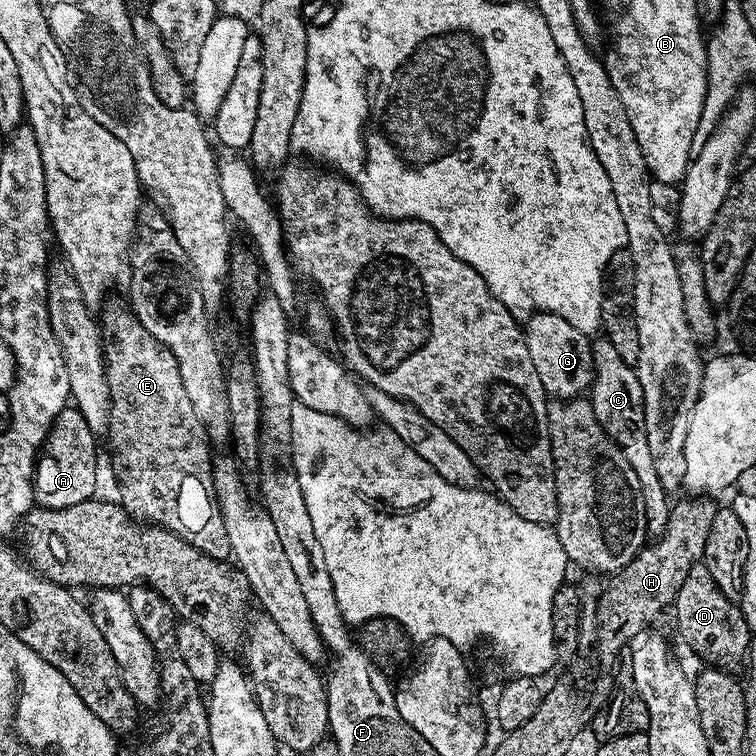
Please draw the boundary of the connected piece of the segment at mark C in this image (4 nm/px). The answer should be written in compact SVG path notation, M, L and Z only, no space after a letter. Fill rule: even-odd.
M600 338L600 341L597 339L593 343L592 366L592 409L606 434L610 434L610 438L619 446L622 454L626 454L626 462L630 462L634 474L638 474L638 482L642 482L648 532L657 538L663 535L667 528L670 496L665 492L662 478L658 478L658 470L654 470L654 458L650 456L650 442L644 421L644 391L636 377L636 369L633 365L622 362L622 358L618 358L618 350L614 350L607 338Z

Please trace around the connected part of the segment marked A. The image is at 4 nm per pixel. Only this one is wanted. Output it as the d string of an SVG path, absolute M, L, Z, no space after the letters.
M75 406L63 408L58 418L52 423L52 431L44 442L39 453L34 473L34 500L41 508L65 508L78 506L78 502L86 502L97 495L96 492L96 442L97 435L93 434L86 424L85 418Z

